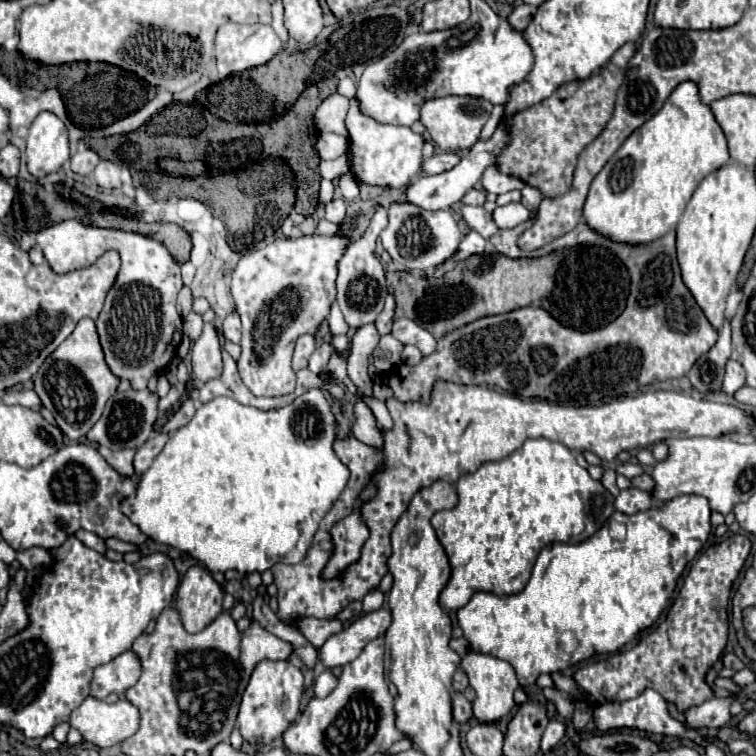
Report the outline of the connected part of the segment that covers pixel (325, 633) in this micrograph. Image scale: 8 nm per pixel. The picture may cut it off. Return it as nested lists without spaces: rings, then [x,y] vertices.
[[[299,618],[299,620],[293,622],[293,626],[295,626],[315,648],[321,648],[329,636],[341,632],[341,628],[343,628],[341,620],[337,620],[337,618],[329,618],[329,620]]]

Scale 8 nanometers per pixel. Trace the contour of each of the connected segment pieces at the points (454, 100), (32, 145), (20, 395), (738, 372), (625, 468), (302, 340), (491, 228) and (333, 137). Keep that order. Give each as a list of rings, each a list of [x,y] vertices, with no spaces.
[[[445,96],[445,98],[433,98],[427,100],[421,108],[421,122],[429,130],[431,138],[441,150],[469,150],[475,142],[479,142],[481,128],[485,126],[489,114],[493,110],[493,104],[483,98],[473,96]]]
[[[39,112],[27,134],[27,168],[31,174],[49,174],[69,160],[69,134],[53,112]]]
[[[33,390],[5,392],[5,396],[1,398],[1,402],[7,404],[7,406],[13,406],[13,404],[27,406],[27,408],[31,408],[31,410],[39,410],[39,406],[41,406],[41,400],[39,400],[39,396],[37,396]]]
[[[729,360],[725,366],[725,378],[723,378],[723,392],[733,394],[737,388],[745,384],[745,370],[739,362]]]
[[[625,462],[625,464],[619,464],[619,466],[615,468],[615,472],[617,472],[617,474],[623,474],[625,478],[633,478],[633,476],[641,474],[641,472],[643,472],[643,468],[641,468],[639,464],[631,464],[631,462]]]
[[[301,334],[295,344],[295,354],[293,354],[293,368],[301,370],[307,366],[309,356],[315,350],[315,336],[313,334]]]
[[[463,206],[461,216],[471,230],[479,232],[485,238],[491,238],[499,230],[497,224],[493,222],[493,216],[483,206]]]
[[[321,134],[317,140],[317,152],[321,156],[321,160],[333,160],[337,156],[341,156],[345,152],[345,138],[341,138],[339,134]]]

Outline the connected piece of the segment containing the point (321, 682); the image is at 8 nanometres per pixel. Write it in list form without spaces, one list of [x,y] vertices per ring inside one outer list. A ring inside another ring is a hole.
[[[323,672],[323,674],[315,680],[315,694],[317,694],[317,696],[327,696],[327,694],[333,690],[335,682],[337,682],[337,678],[335,678],[331,672]]]

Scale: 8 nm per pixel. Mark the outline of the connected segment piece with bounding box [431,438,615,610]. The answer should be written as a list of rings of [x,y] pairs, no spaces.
[[[547,438],[527,440],[519,450],[499,462],[487,462],[477,472],[465,474],[455,484],[459,494],[459,504],[453,510],[437,512],[431,524],[437,532],[439,542],[451,564],[451,580],[439,596],[445,610],[463,608],[469,598],[479,592],[493,592],[497,596],[511,596],[525,588],[537,554],[551,542],[581,542],[601,524],[609,520],[615,512],[613,496],[603,488],[599,480],[593,480],[585,468],[575,462],[573,452],[561,442],[551,442]]]

